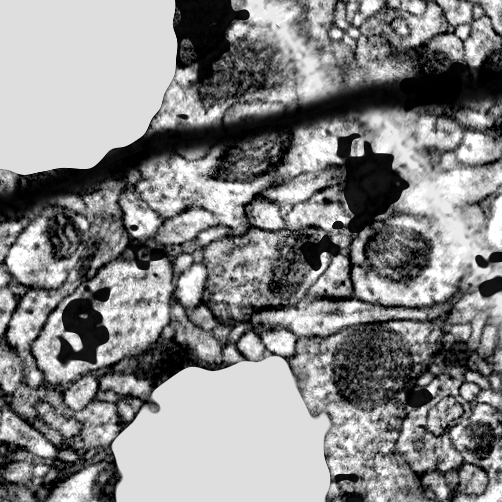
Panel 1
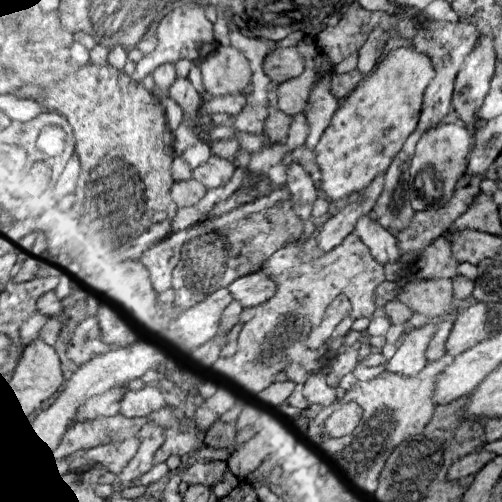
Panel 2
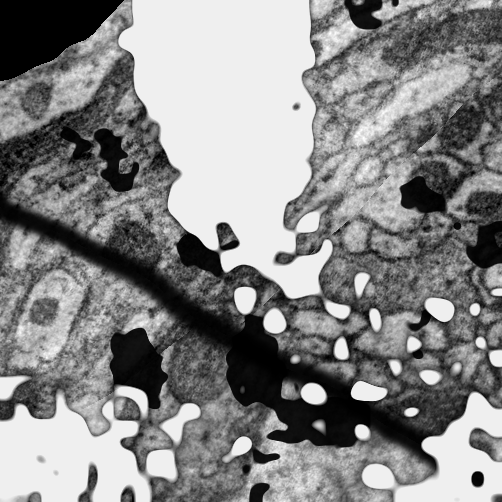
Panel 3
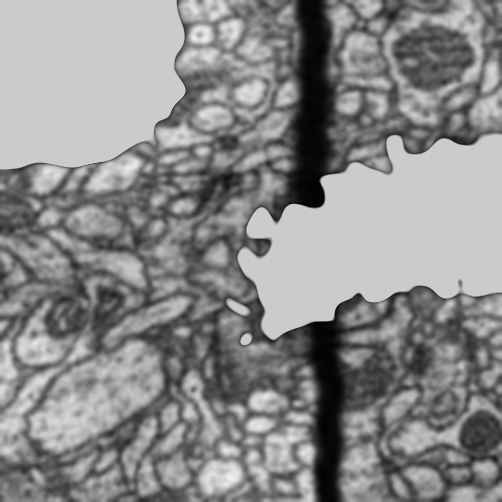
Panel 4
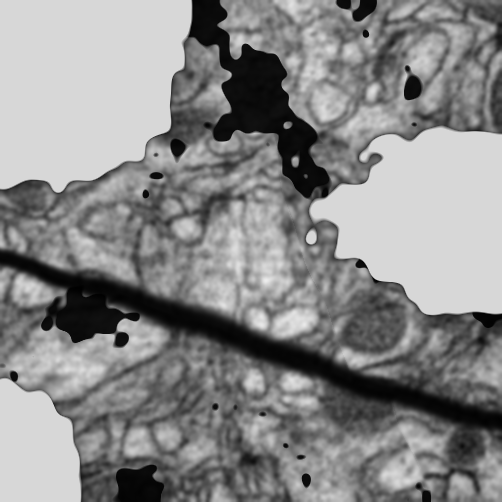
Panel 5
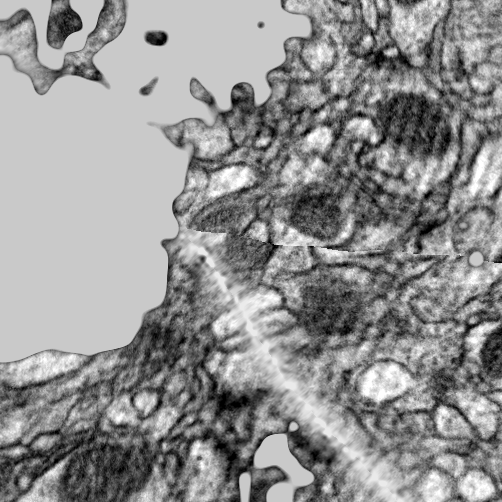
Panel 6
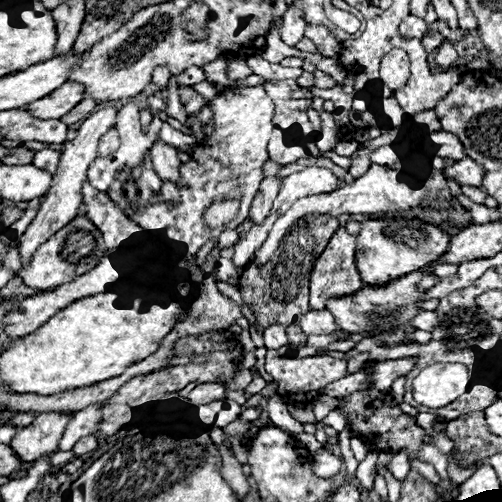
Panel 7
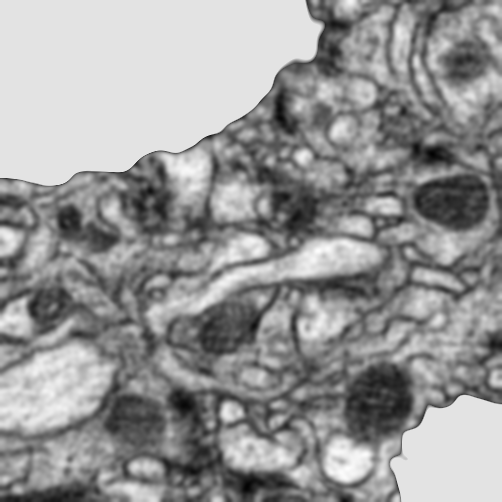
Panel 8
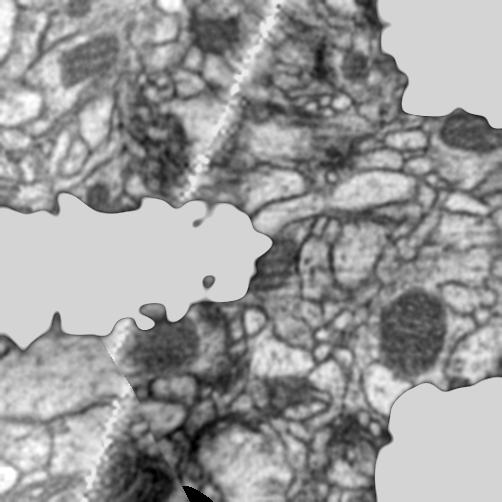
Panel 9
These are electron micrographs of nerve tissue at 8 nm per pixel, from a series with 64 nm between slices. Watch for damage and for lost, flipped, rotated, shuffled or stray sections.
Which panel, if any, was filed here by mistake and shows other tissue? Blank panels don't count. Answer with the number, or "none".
3

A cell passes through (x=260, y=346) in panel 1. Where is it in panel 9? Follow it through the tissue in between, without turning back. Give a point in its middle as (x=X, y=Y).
(x=254, y=319)

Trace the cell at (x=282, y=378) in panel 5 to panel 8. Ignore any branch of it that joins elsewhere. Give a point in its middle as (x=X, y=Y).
(x=259, y=379)

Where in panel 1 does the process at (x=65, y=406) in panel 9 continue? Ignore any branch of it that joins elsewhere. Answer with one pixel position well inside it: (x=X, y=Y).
(x=119, y=311)

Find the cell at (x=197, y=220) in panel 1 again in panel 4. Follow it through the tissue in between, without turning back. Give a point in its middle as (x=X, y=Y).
(x=138, y=322)

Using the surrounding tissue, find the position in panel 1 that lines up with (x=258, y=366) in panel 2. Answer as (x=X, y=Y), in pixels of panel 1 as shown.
(x=284, y=139)

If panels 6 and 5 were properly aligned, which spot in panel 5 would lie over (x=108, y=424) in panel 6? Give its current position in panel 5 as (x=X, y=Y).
(x=118, y=458)

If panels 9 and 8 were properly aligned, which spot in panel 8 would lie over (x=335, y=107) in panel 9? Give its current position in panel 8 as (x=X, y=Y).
(x=295, y=160)

